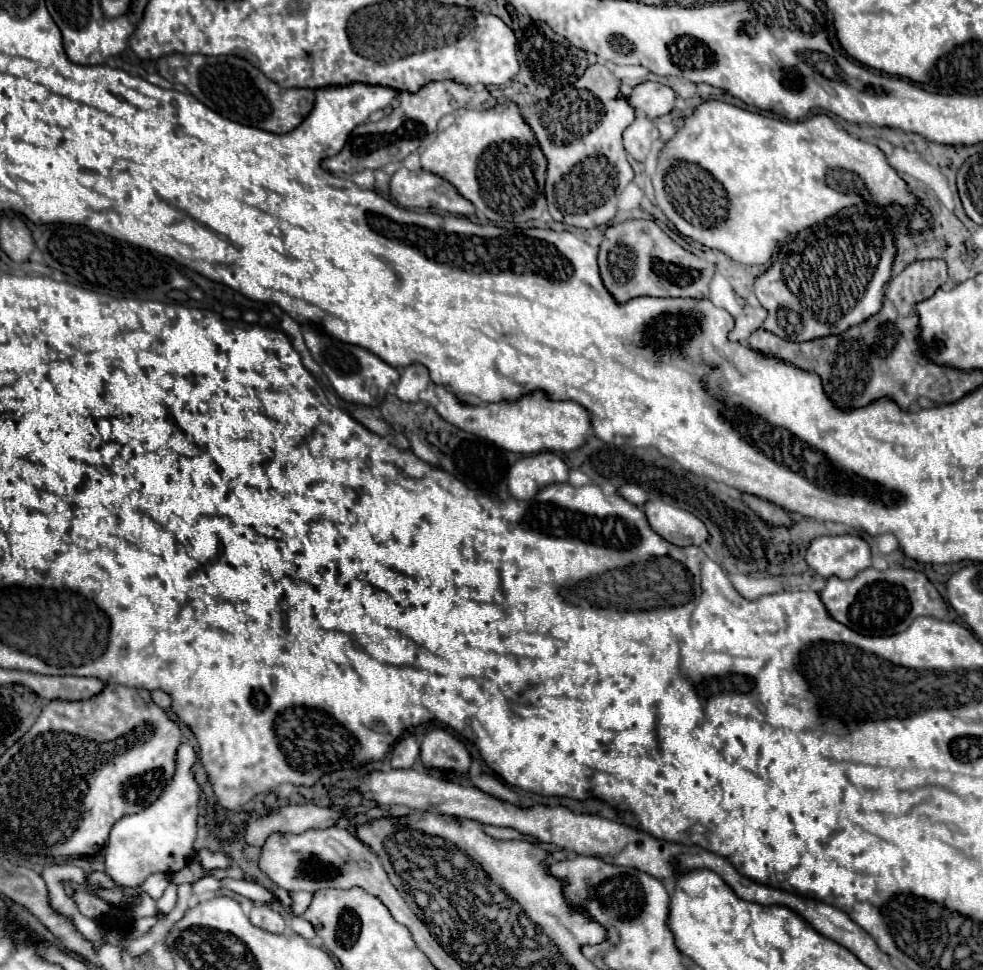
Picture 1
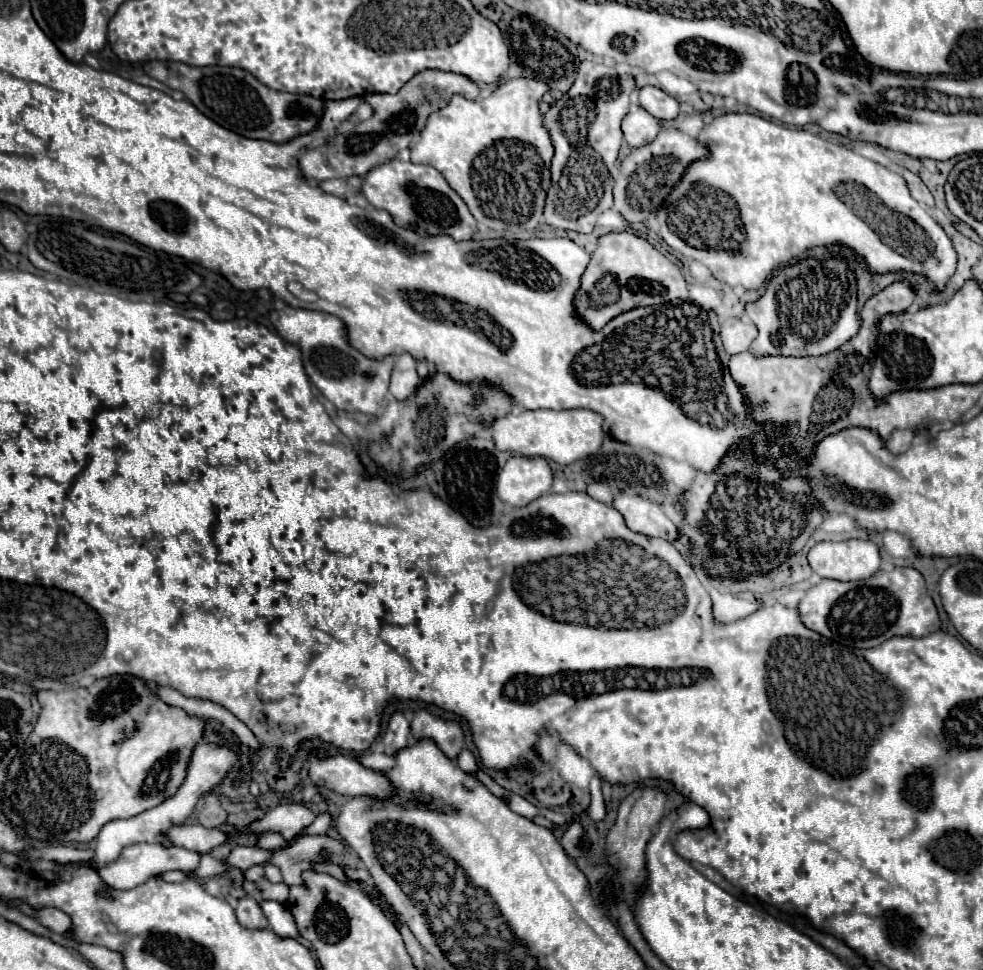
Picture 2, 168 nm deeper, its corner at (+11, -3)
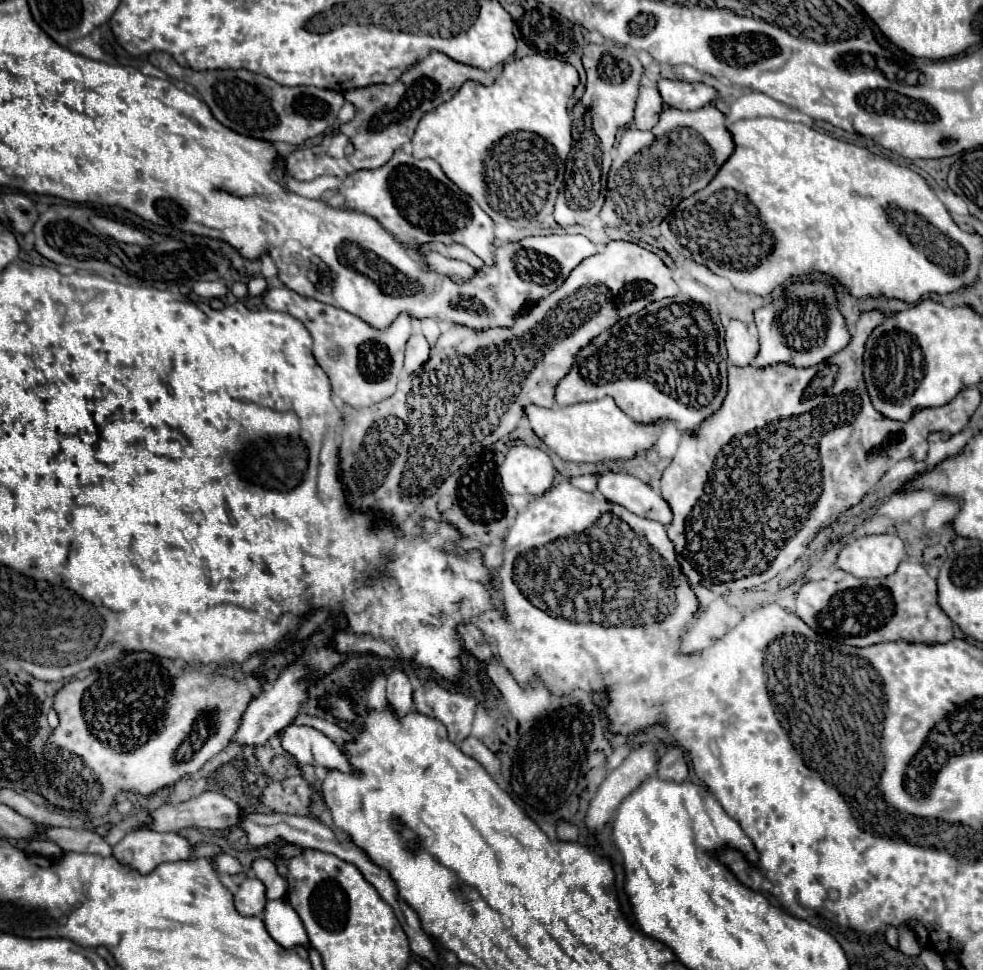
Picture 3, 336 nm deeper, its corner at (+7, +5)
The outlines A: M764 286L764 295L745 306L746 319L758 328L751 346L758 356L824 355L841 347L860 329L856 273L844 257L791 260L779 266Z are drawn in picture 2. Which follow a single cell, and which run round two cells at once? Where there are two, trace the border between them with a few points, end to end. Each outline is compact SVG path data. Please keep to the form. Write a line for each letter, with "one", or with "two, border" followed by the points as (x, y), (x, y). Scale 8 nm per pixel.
A: one

